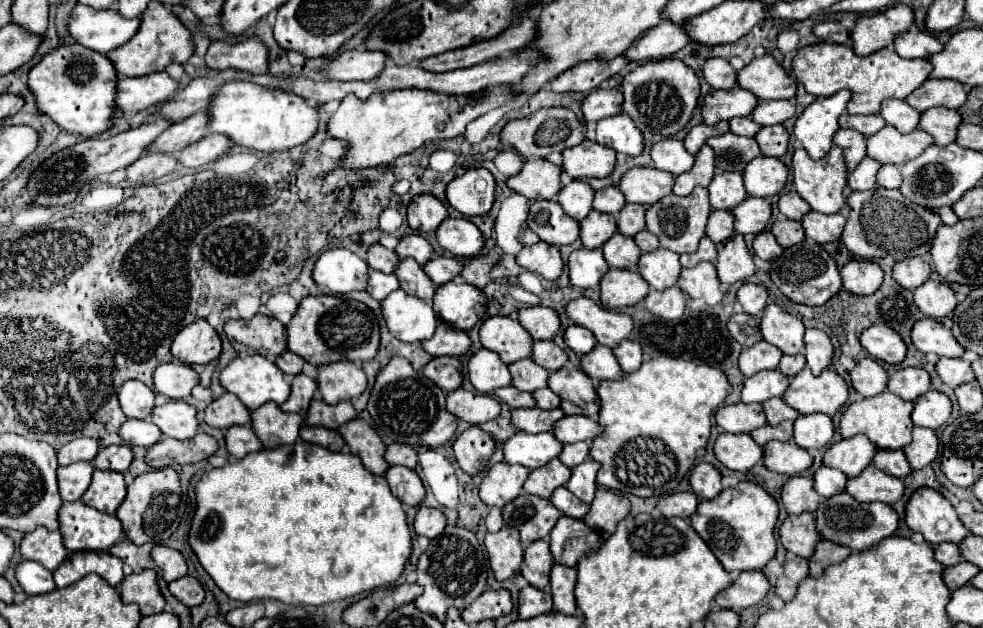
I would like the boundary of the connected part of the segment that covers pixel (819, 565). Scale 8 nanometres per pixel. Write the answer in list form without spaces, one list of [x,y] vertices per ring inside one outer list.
[[[820,540],[816,544],[814,556],[810,556],[810,560],[808,560],[810,576],[814,576],[814,578],[820,576],[826,566],[842,562],[848,554],[850,554],[850,548],[840,546],[840,544],[834,544],[834,542],[828,542],[828,540]]]

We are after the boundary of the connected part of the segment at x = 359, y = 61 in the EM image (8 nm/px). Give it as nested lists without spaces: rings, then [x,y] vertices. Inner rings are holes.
[[[366,48],[346,50],[332,60],[326,74],[334,80],[374,80],[388,60],[384,52],[366,52]]]

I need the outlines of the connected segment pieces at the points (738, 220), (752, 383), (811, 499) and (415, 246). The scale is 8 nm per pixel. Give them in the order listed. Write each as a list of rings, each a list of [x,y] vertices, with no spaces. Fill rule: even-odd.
[[[748,196],[738,208],[732,210],[734,216],[734,230],[738,234],[758,234],[766,230],[766,224],[770,220],[770,204],[766,198],[754,198]]]
[[[764,370],[754,374],[752,378],[744,380],[742,388],[742,402],[764,402],[774,396],[782,396],[788,388],[788,378],[780,370]]]
[[[792,476],[782,486],[782,504],[788,514],[814,512],[818,508],[818,502],[820,502],[820,496],[814,490],[812,478]]]
[[[418,234],[412,236],[402,236],[396,250],[398,258],[414,258],[420,266],[424,266],[432,258],[432,246]]]

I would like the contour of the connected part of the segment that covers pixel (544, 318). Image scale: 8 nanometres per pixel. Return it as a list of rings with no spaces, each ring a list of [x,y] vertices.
[[[530,306],[518,312],[518,322],[530,332],[534,340],[552,340],[560,330],[560,318],[556,310],[546,306]]]

